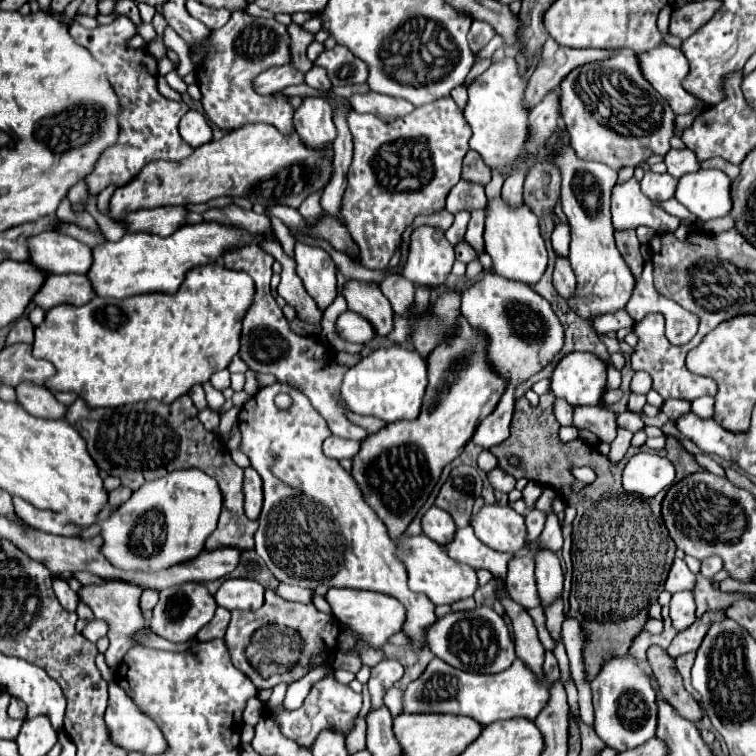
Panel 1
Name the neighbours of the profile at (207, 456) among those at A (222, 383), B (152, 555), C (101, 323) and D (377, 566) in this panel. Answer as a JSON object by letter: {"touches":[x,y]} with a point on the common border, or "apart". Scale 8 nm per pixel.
{"A":"apart","B":{"touches":[207,475]},"C":{"touches":[130,403]},"D":{"touches":[255,534]}}

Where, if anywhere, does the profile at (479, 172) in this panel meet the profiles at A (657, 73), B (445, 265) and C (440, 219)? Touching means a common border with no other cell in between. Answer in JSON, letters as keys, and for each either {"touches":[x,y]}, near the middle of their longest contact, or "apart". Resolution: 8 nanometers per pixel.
{"A":"apart","B":"apart","C":"apart"}

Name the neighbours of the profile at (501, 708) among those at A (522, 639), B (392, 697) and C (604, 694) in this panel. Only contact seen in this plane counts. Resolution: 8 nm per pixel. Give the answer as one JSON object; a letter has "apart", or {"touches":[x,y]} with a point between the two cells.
{"A":{"touches":[526,665]},"B":{"touches":[402,700]},"C":"apart"}

